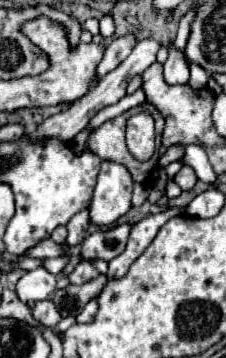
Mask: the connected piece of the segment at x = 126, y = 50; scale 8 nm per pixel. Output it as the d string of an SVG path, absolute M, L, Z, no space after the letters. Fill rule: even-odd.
M123 36L123 38L115 38L107 50L105 50L105 56L101 60L101 64L97 66L97 74L95 74L95 84L99 84L99 80L103 80L103 76L107 76L107 72L115 70L133 50L135 46L135 36Z

